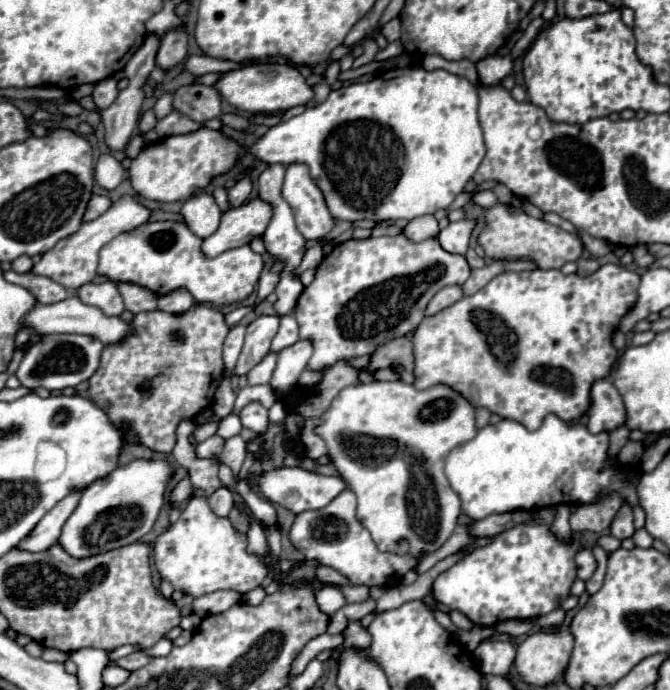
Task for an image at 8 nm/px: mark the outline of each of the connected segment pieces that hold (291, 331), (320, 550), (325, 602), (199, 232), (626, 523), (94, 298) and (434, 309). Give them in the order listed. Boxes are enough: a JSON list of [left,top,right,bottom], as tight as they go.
[[272,314,298,352],[290,488,420,586],[290,578,346,618],[182,194,222,238],[610,502,634,540],[78,282,124,316],[426,286,464,316]]

